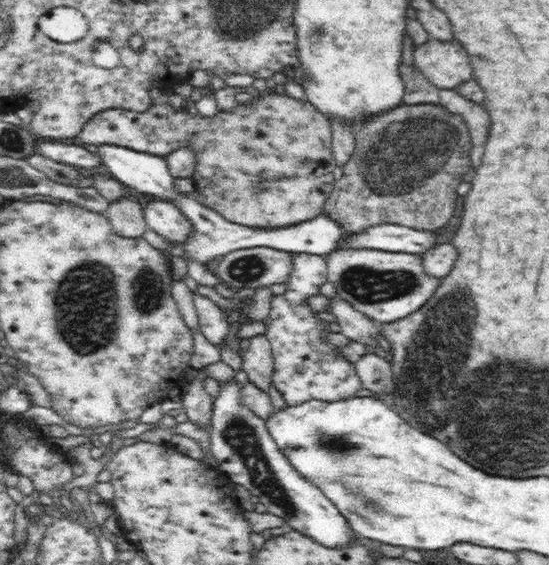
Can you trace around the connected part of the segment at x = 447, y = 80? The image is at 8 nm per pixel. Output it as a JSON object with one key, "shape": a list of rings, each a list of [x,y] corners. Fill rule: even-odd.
{"shape":[[[430,38],[424,44],[415,45],[413,55],[413,64],[435,87],[453,90],[460,83],[473,79],[473,66],[464,47],[456,39],[439,41],[438,39]]]}

